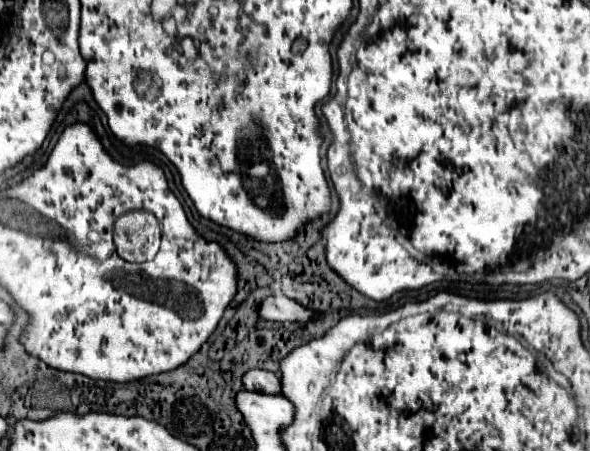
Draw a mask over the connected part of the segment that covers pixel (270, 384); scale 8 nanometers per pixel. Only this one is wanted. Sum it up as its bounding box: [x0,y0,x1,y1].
[243,369,281,395]

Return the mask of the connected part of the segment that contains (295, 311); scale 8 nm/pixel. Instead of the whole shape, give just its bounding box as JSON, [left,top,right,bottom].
[259,295,319,323]

